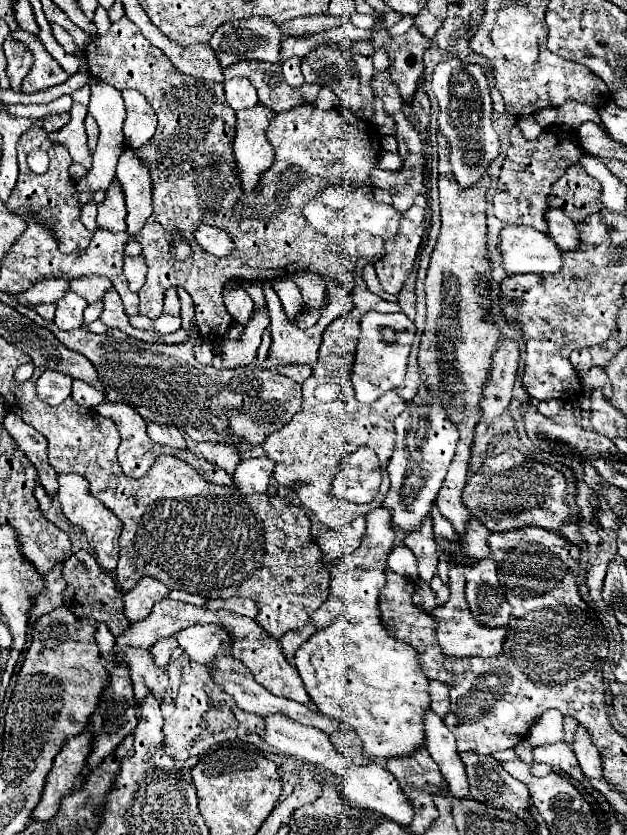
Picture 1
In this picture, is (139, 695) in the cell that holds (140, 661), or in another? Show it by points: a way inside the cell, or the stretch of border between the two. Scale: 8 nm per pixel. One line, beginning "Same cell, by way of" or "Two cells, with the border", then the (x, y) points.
Same cell, by way of (136, 677)

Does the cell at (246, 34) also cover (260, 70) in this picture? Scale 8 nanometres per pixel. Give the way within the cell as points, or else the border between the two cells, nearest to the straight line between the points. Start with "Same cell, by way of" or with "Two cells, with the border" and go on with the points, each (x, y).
Two cells, with the border (223, 70), (226, 70), (228, 67), (231, 67), (236, 63), (241, 63), (242, 61), (258, 60), (267, 61), (270, 63), (277, 62)

